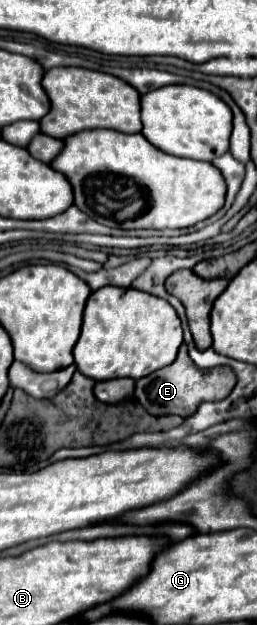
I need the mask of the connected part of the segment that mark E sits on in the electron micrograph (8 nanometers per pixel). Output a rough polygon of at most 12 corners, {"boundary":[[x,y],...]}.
{"boundary":[[180,345],[172,365],[134,385],[152,415],[190,417],[204,401],[220,401],[236,387],[216,385],[218,369],[204,371]]}

